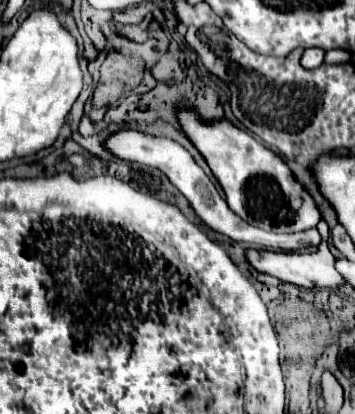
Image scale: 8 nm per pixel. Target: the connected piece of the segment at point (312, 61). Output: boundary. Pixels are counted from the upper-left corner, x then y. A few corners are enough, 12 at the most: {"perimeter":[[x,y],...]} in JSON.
{"perimeter":[[306,49],[300,65],[304,69],[316,69],[324,63],[322,49]]}

